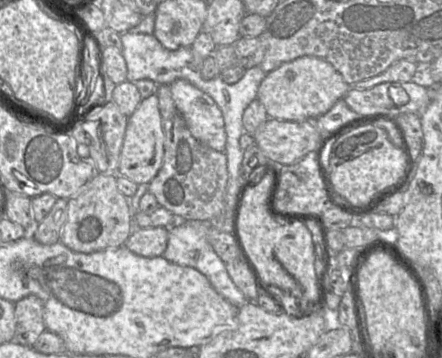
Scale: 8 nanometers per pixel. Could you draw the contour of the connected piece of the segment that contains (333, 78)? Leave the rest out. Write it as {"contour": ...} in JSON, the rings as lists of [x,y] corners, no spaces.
{"contour":[[[303,56],[281,64],[268,72],[261,82],[257,99],[264,105],[269,118],[286,121],[316,120],[340,99],[351,85],[329,62],[315,57]]]}

